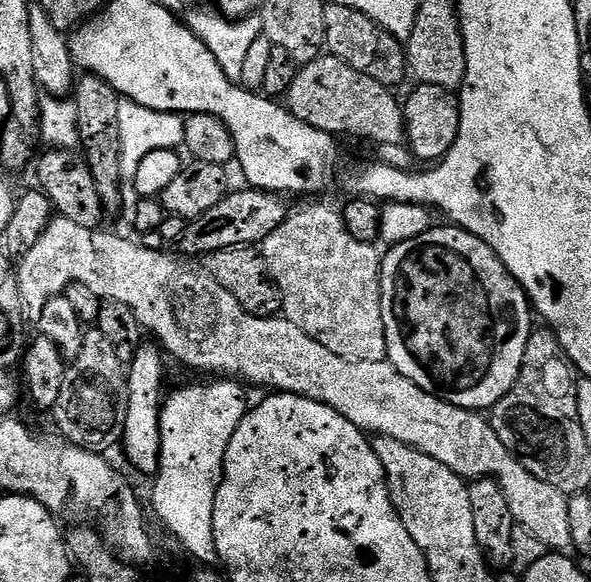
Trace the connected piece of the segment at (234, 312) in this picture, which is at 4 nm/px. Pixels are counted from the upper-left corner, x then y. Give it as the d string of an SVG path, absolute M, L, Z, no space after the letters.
M55 215L50 221L48 230L44 230L44 234L40 234L40 242L36 242L36 246L32 246L32 250L28 250L28 254L23 256L17 265L18 285L22 291L23 301L27 305L30 304L34 310L41 309L42 305L47 303L54 296L61 296L69 284L83 284L88 286L88 290L92 290L92 294L96 294L100 301L115 300L122 302L139 320L141 326L155 341L158 341L162 348L171 356L182 364L187 364L190 368L199 368L202 372L214 372L210 374L221 374L226 378L237 378L239 381L250 384L263 384L264 387L270 388L275 393L291 392L297 396L304 398L312 398L316 402L324 402L328 406L332 406L332 410L336 410L336 414L344 414L344 418L348 418L348 422L352 422L352 426L356 426L361 432L367 434L377 434L382 438L389 438L396 442L404 442L408 446L412 446L416 450L420 450L424 454L428 454L432 458L436 458L436 462L444 462L444 466L448 466L448 470L452 470L455 474L471 480L495 480L500 486L500 490L504 490L504 498L508 498L508 510L512 510L512 518L515 525L519 529L522 528L535 540L538 544L543 544L543 549L553 550L555 553L562 554L572 545L572 528L568 526L568 497L565 492L556 490L556 486L548 486L548 482L540 482L540 478L536 478L536 474L528 474L528 470L524 470L524 466L520 466L520 462L508 450L508 446L504 446L504 442L500 442L500 438L496 438L496 430L492 430L489 419L485 415L479 414L477 411L461 408L460 406L452 406L447 400L441 400L439 396L428 394L420 386L416 386L416 382L412 382L408 378L404 378L404 374L400 374L400 370L396 370L386 360L380 362L356 362L348 358L340 358L340 354L332 354L332 350L328 350L328 346L320 346L320 342L316 342L316 338L308 338L308 334L304 334L304 330L300 330L300 326L296 326L290 320L283 318L281 315L257 316L248 310L244 310L244 306L240 306L240 302L236 302L236 298L232 298L232 294L228 294L228 290L224 290L224 286L220 286L220 282L216 282L216 278L212 278L212 274L206 272L205 267L201 263L195 262L190 258L183 258L181 255L173 254L169 256L166 252L157 252L154 248L145 248L142 244L133 244L130 240L125 240L122 236L113 236L110 232L102 232L103 230L95 230L85 228L84 226L76 226L76 222L72 222L68 218Z

